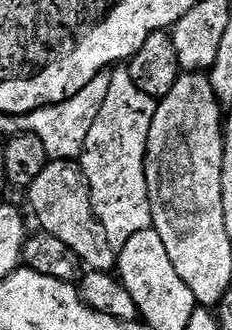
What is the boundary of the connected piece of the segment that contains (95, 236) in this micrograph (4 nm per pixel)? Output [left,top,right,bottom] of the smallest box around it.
[28,161,118,273]

